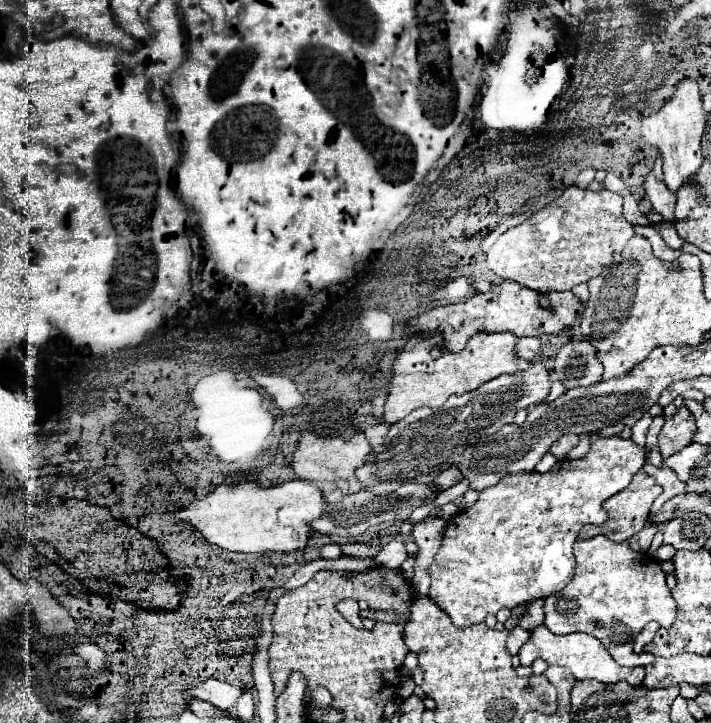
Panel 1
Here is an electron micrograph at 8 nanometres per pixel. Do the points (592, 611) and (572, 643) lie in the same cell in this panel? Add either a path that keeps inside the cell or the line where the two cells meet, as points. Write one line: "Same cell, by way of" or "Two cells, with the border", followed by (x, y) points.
Two cells, with the border (544, 624), (547, 625), (547, 628), (553, 634), (563, 636), (577, 632), (590, 634), (601, 642), (603, 648), (607, 649), (611, 657)

